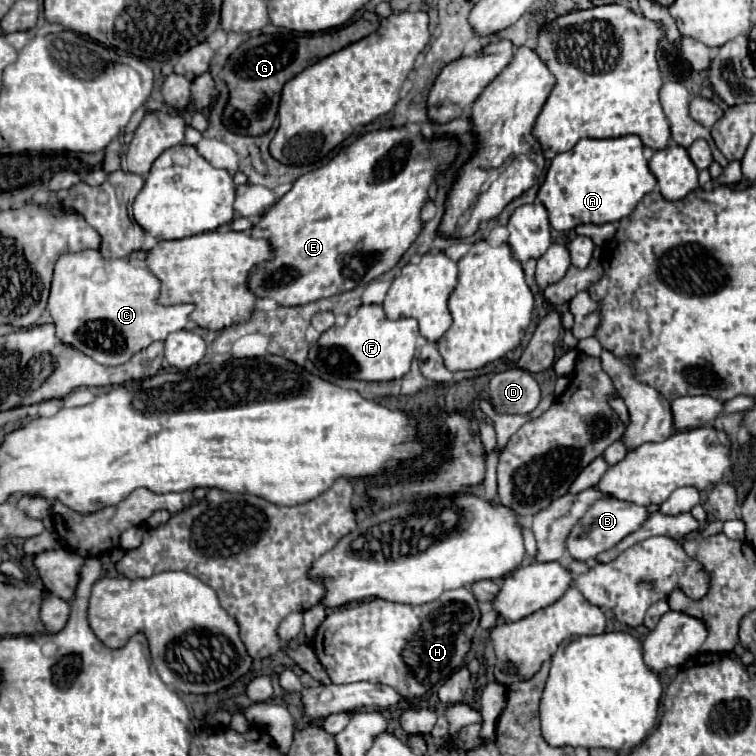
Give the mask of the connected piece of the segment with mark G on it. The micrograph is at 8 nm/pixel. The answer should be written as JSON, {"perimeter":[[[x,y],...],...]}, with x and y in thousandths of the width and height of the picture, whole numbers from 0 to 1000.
{"perimeter":[[[481,17],[476,25],[447,36],[447,38],[437,38],[431,44],[415,44],[415,46],[397,46],[397,44],[362,44],[362,46],[352,46],[352,44],[341,44],[341,46],[331,46],[328,54],[323,54],[299,81],[299,86],[294,89],[296,97],[296,107],[302,112],[304,128],[302,136],[296,142],[294,149],[294,163],[302,173],[315,176],[315,179],[349,179],[352,173],[357,173],[365,149],[368,149],[368,136],[370,136],[370,123],[378,107],[384,107],[386,102],[392,102],[397,94],[402,94],[405,89],[415,86],[418,81],[455,65],[458,60],[495,44],[503,33],[503,25],[497,22],[497,17]]]}

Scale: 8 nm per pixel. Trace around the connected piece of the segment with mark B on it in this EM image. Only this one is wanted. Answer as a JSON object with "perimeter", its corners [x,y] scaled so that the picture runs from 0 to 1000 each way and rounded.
{"perimeter":[[[820,660],[788,663],[775,676],[770,689],[757,700],[757,705],[751,710],[751,729],[765,742],[786,739],[791,731],[810,726],[820,713],[825,713],[839,700],[844,700],[844,694],[849,694],[849,689],[854,689],[854,684],[857,684],[854,671],[847,671],[847,668],[839,668],[839,665],[831,665],[831,663],[820,663]]]}

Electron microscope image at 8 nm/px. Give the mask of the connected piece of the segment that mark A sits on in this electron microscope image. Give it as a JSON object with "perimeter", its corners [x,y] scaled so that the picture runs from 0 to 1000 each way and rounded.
{"perimeter":[[[841,179],[817,184],[770,184],[762,200],[738,202],[712,253],[735,306],[754,306],[772,295],[815,295],[831,287],[844,266],[868,247],[868,234],[852,210],[852,192]]]}

